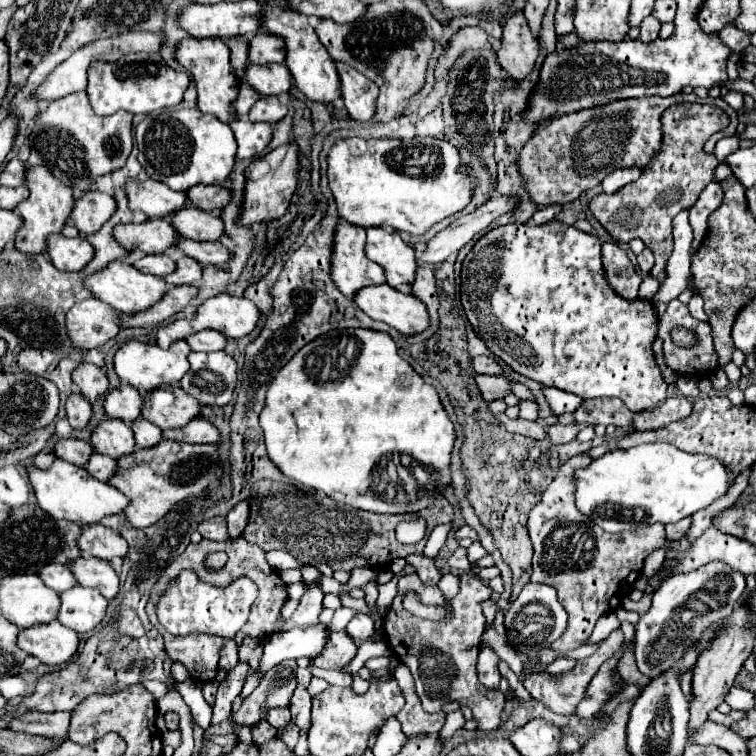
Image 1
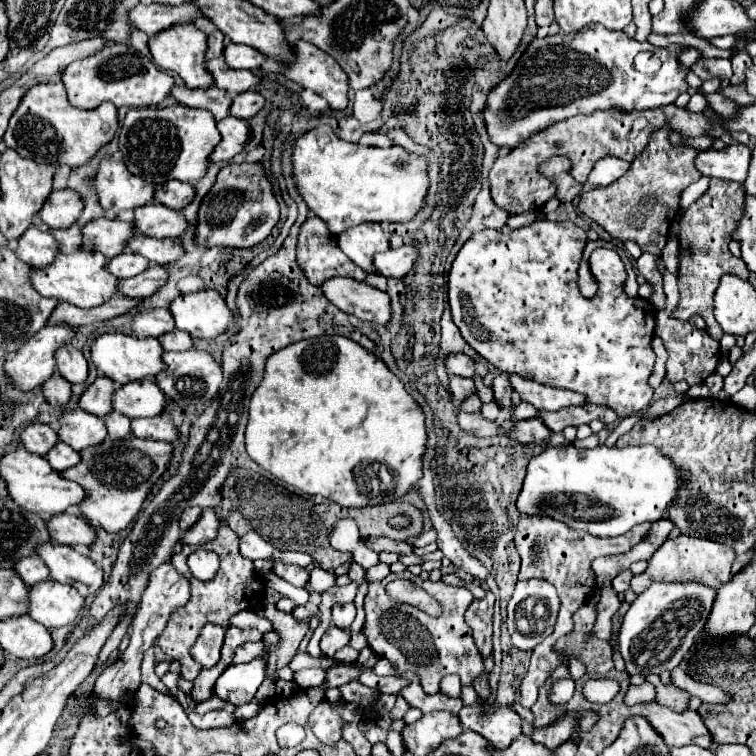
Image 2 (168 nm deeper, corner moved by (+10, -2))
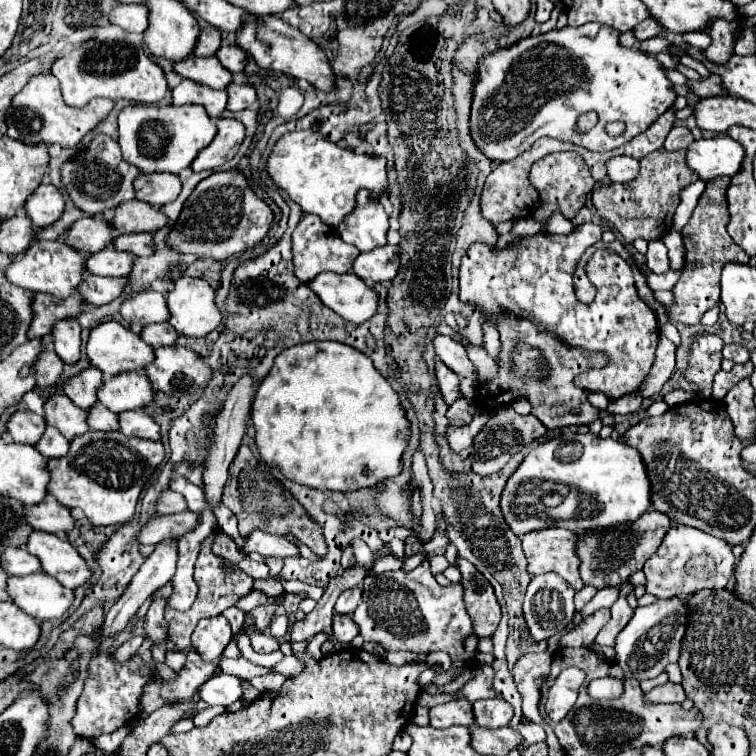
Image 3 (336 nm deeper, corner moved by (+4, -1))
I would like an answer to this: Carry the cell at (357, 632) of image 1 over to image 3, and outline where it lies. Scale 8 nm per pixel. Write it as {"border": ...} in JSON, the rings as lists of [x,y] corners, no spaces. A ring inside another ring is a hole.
{"border":[[[360,587],[348,589],[348,591],[344,591],[344,593],[338,597],[334,611],[336,611],[338,615],[352,615],[360,601],[362,601],[362,589],[360,589]]]}

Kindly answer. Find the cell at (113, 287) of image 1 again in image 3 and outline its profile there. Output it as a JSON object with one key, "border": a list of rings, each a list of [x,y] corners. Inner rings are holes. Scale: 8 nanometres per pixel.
{"border":[[[34,241],[26,255],[16,257],[12,265],[6,269],[6,277],[10,283],[34,291],[34,293],[50,293],[58,299],[68,299],[78,293],[80,283],[84,281],[88,257],[64,241]]]}

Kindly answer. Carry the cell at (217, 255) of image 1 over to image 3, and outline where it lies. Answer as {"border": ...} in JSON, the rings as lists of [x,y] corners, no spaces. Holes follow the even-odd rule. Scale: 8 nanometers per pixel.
{"border":[[[134,233],[134,235],[118,235],[114,237],[114,247],[120,251],[130,251],[136,257],[154,255],[154,237],[152,233]]]}

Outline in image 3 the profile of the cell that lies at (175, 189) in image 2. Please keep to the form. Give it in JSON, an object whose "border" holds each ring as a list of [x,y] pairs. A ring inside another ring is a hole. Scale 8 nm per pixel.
{"border":[[[158,173],[158,175],[140,175],[136,179],[136,197],[140,201],[152,203],[154,207],[162,207],[172,203],[180,195],[182,183],[174,173]]]}

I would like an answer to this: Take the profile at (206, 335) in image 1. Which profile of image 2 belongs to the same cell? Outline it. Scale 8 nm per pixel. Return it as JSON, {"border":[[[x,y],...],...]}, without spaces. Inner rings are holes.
{"border":[[[172,330],[158,338],[160,338],[160,344],[164,350],[190,350],[192,348],[192,338],[188,336],[188,332]]]}

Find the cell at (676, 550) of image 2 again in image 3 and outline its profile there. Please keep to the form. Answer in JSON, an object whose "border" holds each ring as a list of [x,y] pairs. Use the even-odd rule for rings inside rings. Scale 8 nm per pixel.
{"border":[[[674,525],[666,533],[662,547],[658,547],[658,551],[648,559],[644,567],[646,593],[656,595],[658,599],[666,599],[666,597],[688,597],[700,589],[726,589],[728,579],[734,573],[734,567],[736,567],[736,559],[728,543],[722,543],[722,539],[712,537],[694,527]],[[692,563],[694,567],[700,569],[690,569]]]}

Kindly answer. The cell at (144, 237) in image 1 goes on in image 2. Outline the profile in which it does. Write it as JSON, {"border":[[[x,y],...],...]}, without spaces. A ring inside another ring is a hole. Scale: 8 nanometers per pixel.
{"border":[[[124,210],[113,220],[96,218],[86,222],[82,228],[82,248],[96,250],[106,258],[118,256],[124,252],[128,238],[134,234],[133,221],[133,211]]]}

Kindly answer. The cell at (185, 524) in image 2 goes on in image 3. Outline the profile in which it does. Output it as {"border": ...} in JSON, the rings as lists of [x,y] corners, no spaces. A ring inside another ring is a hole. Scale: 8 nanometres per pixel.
{"border":[[[162,491],[160,493],[160,499],[158,499],[158,511],[164,515],[170,515],[170,513],[182,513],[186,511],[188,505],[186,505],[186,499],[176,493],[176,491]]]}

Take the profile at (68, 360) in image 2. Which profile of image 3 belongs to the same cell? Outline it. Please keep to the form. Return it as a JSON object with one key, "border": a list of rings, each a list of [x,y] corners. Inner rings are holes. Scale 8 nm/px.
{"border":[[[64,319],[54,325],[52,331],[54,351],[66,365],[80,361],[80,325],[76,319]]]}

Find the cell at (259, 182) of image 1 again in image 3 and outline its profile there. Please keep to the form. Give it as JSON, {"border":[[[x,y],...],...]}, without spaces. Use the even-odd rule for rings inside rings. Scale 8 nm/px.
{"border":[[[236,169],[216,171],[196,185],[166,241],[178,253],[194,253],[202,259],[212,257],[224,261],[258,245],[270,231],[272,223],[272,209],[250,189],[244,173]]]}

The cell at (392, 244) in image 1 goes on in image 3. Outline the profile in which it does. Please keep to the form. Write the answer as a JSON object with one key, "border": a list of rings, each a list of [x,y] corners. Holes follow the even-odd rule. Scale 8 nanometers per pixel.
{"border":[[[358,191],[358,207],[354,209],[354,215],[338,227],[338,235],[342,241],[358,247],[360,253],[372,251],[376,247],[386,245],[386,233],[388,233],[388,215],[378,201],[370,201],[368,191]]]}

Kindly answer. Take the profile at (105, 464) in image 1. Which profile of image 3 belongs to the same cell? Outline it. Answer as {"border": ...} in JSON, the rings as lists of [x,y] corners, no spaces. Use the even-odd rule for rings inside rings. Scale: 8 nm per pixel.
{"border":[[[46,427],[46,435],[40,439],[40,443],[36,443],[36,449],[48,459],[62,459],[62,455],[70,451],[70,443],[58,429]]]}

